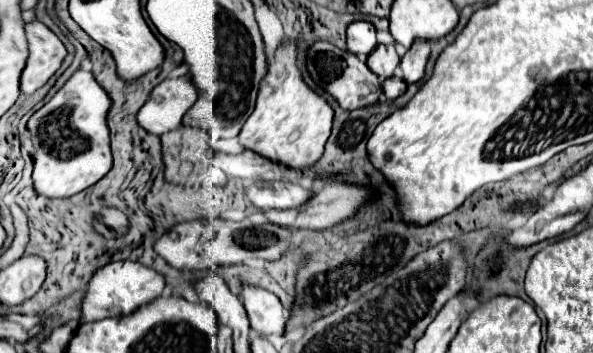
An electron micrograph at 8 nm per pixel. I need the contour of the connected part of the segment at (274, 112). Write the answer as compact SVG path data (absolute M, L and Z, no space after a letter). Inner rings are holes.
M284 38L282 44L266 54L268 72L260 84L254 112L244 122L238 140L244 148L254 150L270 160L284 162L294 168L312 166L324 152L324 144L332 130L334 110L316 90L312 90L298 68L298 46Z

